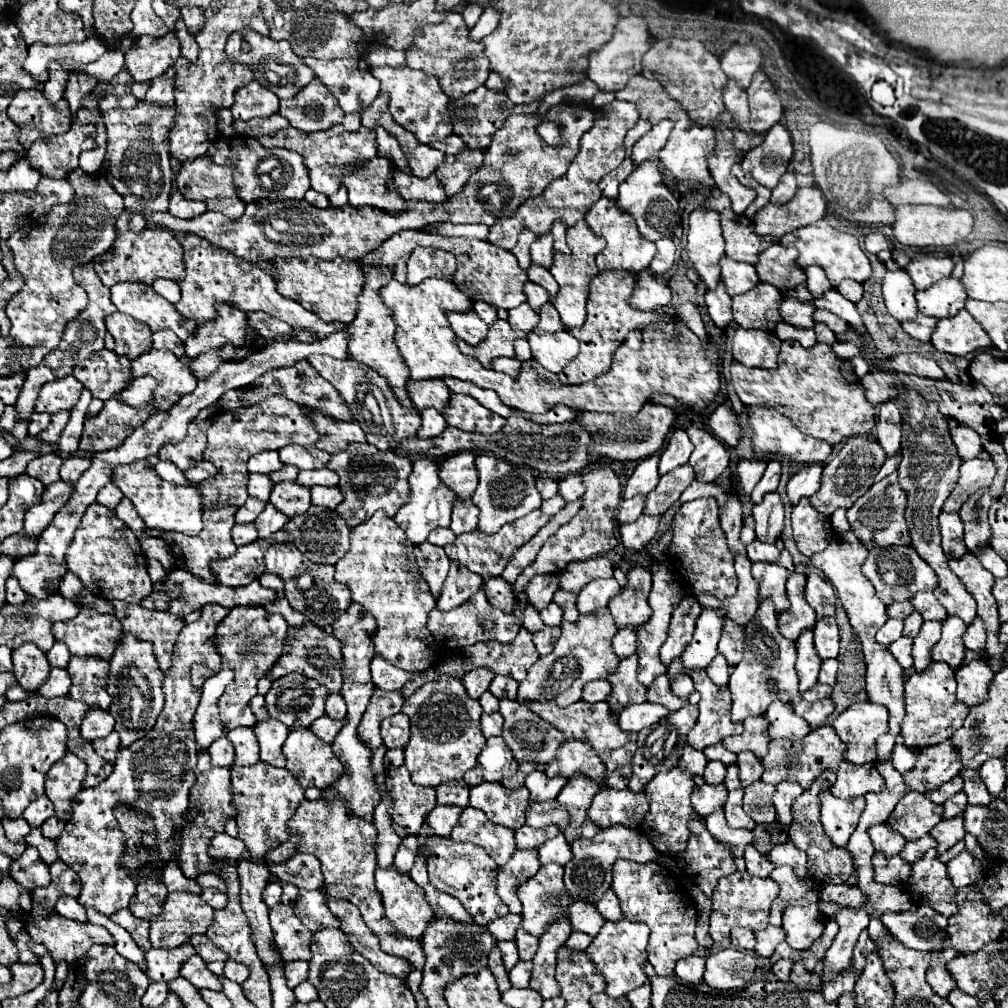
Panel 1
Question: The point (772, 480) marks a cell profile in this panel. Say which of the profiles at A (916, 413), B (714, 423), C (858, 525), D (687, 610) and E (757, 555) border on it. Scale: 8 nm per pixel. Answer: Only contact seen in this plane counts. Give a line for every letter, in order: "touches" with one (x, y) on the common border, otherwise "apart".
A: apart
B: apart
C: apart
D: apart
E: apart

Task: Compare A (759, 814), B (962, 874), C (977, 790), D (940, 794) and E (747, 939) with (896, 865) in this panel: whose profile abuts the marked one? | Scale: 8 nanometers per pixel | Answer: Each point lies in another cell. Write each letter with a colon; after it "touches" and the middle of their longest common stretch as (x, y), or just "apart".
A: apart
B: apart
C: apart
D: apart
E: apart

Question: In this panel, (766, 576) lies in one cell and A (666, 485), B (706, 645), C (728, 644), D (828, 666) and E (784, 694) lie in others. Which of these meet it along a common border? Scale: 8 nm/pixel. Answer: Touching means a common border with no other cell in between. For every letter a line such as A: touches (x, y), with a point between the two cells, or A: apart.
A: apart
B: apart
C: apart
D: apart
E: touches (772, 603)

